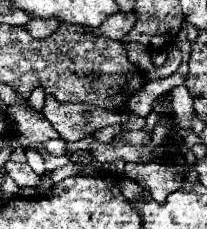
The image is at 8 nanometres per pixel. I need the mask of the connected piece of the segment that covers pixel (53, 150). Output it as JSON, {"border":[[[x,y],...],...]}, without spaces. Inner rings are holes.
{"border":[[[48,140],[44,146],[54,156],[64,156],[70,150],[70,144],[66,144],[64,140]]]}

